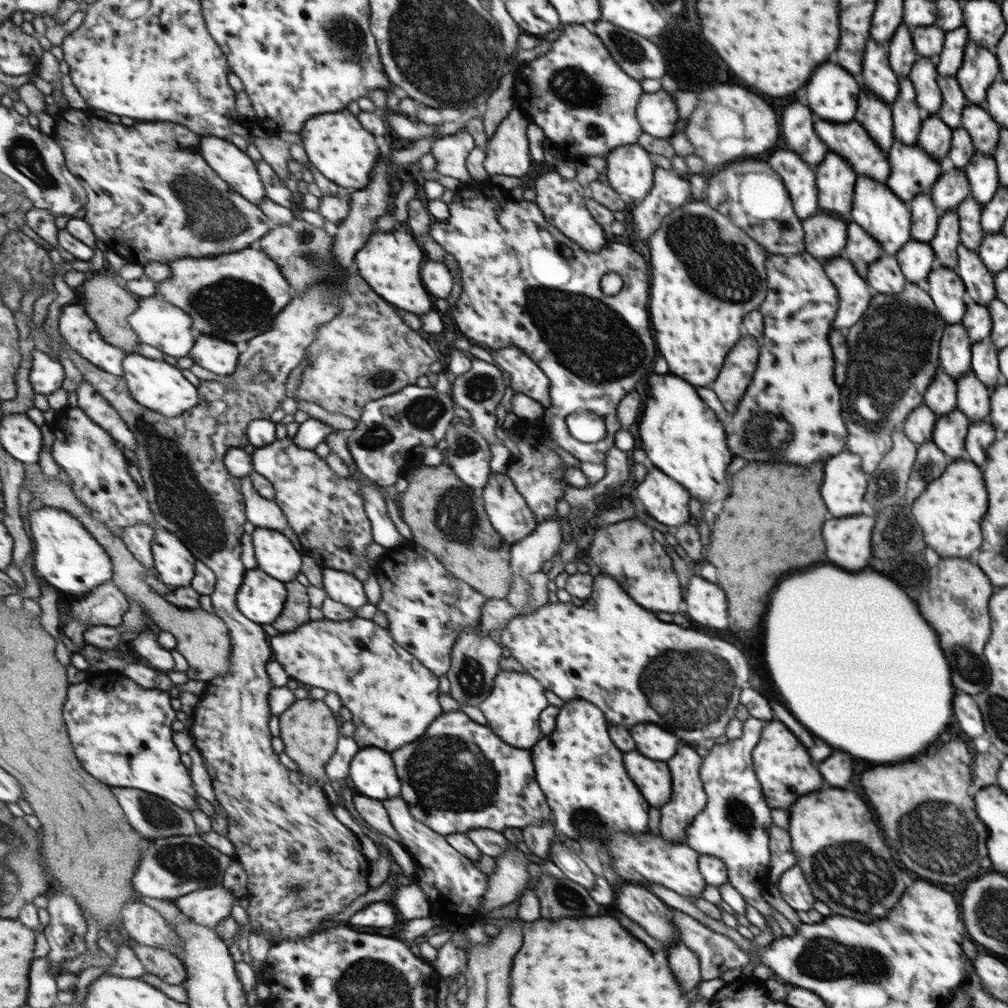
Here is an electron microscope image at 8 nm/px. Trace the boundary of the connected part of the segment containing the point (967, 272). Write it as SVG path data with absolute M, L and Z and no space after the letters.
M961 243L957 245L956 254L956 273L964 289L975 304L987 306L996 293L993 286L994 274L983 266L977 253L966 249Z

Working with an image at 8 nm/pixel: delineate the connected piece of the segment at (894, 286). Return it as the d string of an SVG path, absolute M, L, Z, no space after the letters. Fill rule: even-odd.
M895 256L879 257L877 261L869 264L864 277L872 292L879 295L899 294L907 284Z

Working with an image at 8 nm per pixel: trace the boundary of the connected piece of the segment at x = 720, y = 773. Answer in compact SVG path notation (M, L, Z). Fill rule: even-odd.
M749 717L742 721L741 737L736 740L727 740L723 745L713 745L709 754L703 758L702 763L702 781L703 788L706 789L706 808L694 816L691 824L686 828L686 838L682 840L683 844L690 845L699 855L711 855L721 860L726 866L727 883L734 886L735 890L741 894L745 904L753 906L761 916L765 916L773 929L773 939L779 939L781 936L781 927L769 916L769 906L763 902L759 896L757 884L767 883L767 864L769 864L769 837L768 828L772 820L769 820L769 808L767 808L759 781L755 778L751 762L751 751L759 741L760 732L764 721L755 717Z

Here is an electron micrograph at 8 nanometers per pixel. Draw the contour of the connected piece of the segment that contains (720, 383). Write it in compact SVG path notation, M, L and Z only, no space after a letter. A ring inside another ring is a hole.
M745 336L743 340L739 340L727 352L721 372L715 378L715 384L711 384L723 408L730 415L735 412L738 402L750 387L754 371L757 370L759 348L759 339L753 336Z

